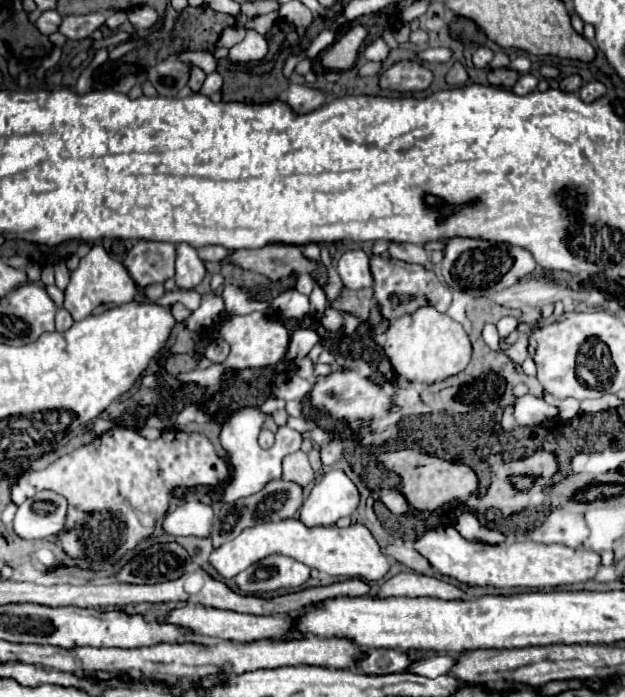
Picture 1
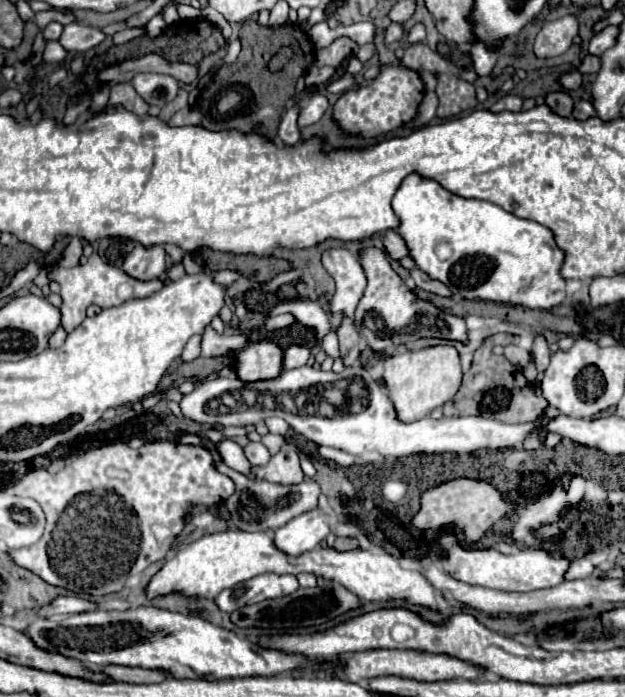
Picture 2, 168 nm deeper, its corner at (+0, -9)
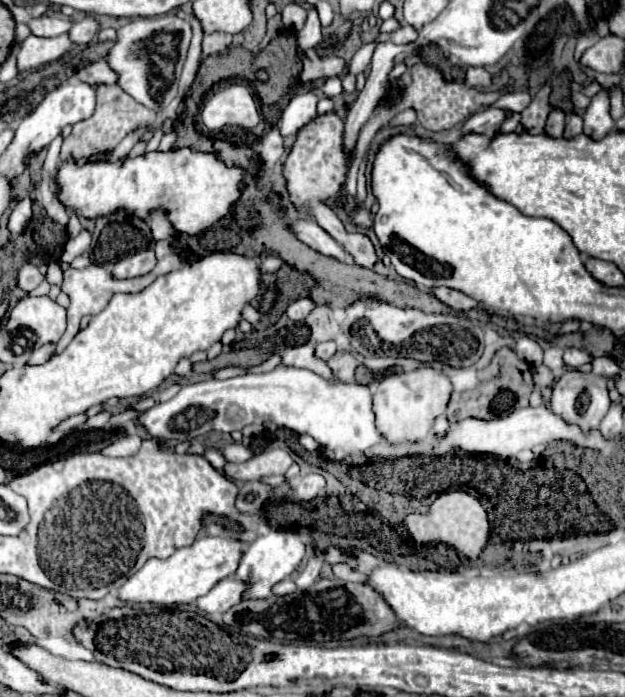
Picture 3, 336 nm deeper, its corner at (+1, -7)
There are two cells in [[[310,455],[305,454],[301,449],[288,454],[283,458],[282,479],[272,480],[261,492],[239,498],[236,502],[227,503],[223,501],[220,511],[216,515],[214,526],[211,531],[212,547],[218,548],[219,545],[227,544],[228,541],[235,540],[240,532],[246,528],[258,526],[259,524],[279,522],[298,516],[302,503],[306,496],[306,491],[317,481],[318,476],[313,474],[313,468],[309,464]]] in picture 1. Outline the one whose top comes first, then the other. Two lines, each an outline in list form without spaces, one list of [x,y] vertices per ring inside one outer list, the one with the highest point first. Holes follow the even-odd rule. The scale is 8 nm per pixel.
[[[301,449],[285,456],[283,458],[282,480],[295,482],[295,484],[302,486],[305,491],[309,490],[318,479],[318,476],[315,477],[315,474],[313,474],[309,458],[311,456],[305,454]]]
[[[272,480],[261,492],[239,498],[236,502],[227,503],[223,501],[220,511],[216,515],[214,526],[211,531],[212,547],[218,548],[219,545],[227,544],[228,541],[235,540],[240,532],[246,528],[258,526],[259,524],[279,522],[298,516],[302,503],[306,496],[306,491],[299,484],[285,480]]]

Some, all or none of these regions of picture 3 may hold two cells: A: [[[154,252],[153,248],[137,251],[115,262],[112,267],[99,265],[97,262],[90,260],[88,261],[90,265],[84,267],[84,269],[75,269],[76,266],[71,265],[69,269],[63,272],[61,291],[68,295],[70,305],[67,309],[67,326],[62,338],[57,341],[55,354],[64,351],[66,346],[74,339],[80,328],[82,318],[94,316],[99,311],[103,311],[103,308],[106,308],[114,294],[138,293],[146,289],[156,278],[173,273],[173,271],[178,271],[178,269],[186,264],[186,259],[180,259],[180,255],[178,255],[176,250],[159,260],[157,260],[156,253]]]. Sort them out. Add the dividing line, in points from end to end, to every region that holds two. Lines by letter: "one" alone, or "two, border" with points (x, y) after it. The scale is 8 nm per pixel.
A: two, border (157, 260), (152, 270), (133, 277), (117, 278), (111, 274), (110, 267)

